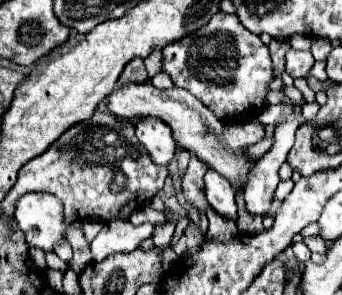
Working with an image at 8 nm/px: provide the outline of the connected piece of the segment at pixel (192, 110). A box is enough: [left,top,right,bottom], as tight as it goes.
[109,82,263,190]

